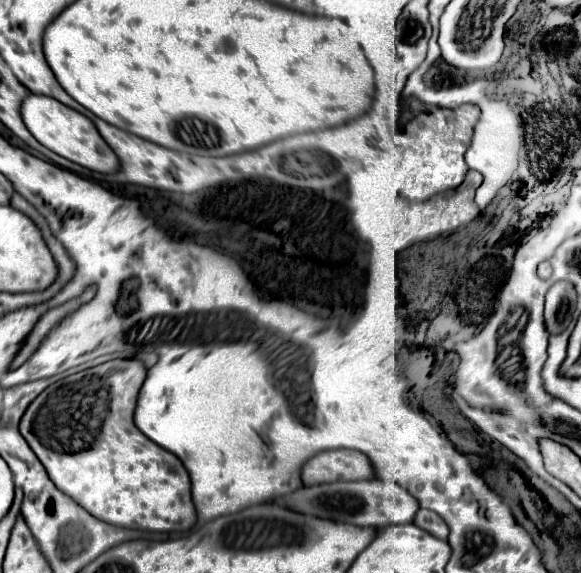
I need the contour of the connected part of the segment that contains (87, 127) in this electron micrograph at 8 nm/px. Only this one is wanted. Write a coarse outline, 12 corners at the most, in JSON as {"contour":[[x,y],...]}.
{"contour":[[30,94],[30,134],[58,156],[110,174],[118,156],[96,126],[62,102]]}

